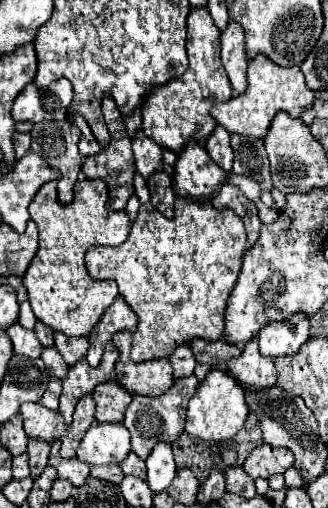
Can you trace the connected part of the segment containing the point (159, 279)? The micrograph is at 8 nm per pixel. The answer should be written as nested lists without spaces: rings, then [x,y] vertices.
[[[177,195],[173,219],[163,217],[157,209],[153,209],[151,203],[141,205],[139,215],[125,243],[117,247],[91,247],[85,255],[85,265],[93,279],[115,279],[119,285],[119,293],[139,317],[139,325],[133,333],[131,347],[131,361],[139,363],[169,357],[177,345],[189,343],[195,337],[203,337],[209,341],[223,337],[225,303],[237,281],[241,257],[247,247],[249,245],[243,221],[239,221],[239,217],[231,213],[231,209],[215,209],[209,201],[183,199]]]

